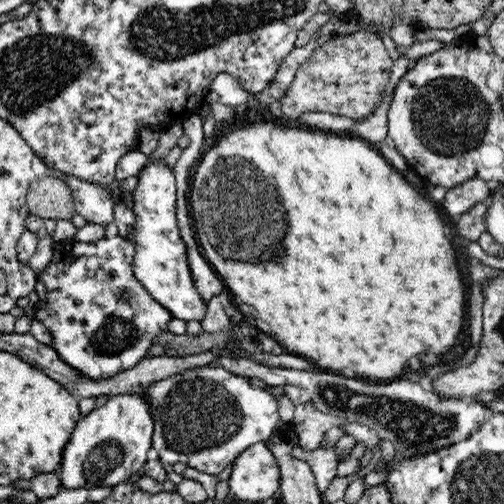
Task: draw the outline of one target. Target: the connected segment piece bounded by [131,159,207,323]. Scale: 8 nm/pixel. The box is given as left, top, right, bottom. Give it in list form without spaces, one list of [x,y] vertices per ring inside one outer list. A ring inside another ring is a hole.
[[[158,159],[152,164],[147,162],[147,166],[138,174],[139,183],[133,193],[134,212],[136,220],[136,238],[134,239],[135,255],[132,262],[132,270],[135,278],[145,287],[156,301],[161,303],[172,313],[172,318],[180,318],[185,322],[201,321],[206,314],[207,304],[196,289],[193,276],[186,255],[186,243],[180,235],[177,216],[177,185],[175,180],[175,171],[171,170],[164,159]]]

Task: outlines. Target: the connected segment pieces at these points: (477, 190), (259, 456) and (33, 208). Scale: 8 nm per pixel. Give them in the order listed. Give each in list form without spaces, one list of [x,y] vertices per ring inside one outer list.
[[[470,179],[462,186],[450,189],[446,195],[443,207],[443,212],[447,212],[451,217],[465,214],[471,210],[476,204],[490,196],[492,185],[482,181],[481,179]]]
[[[258,442],[232,464],[228,491],[242,502],[265,503],[280,497],[281,470],[272,451]]]
[[[56,176],[36,179],[27,194],[29,215],[41,219],[71,220],[75,212],[75,202],[70,187]]]

